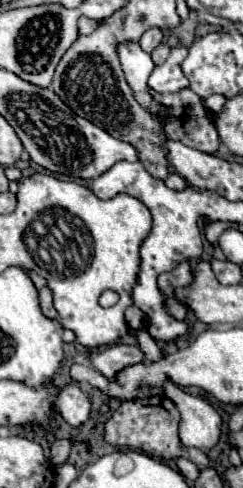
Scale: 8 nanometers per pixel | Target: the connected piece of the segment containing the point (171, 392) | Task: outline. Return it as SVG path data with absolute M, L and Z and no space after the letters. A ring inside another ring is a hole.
M172 381L164 383L164 395L172 399L180 411L180 443L202 451L212 449L218 443L222 427L222 419L216 409L206 399L184 393Z

